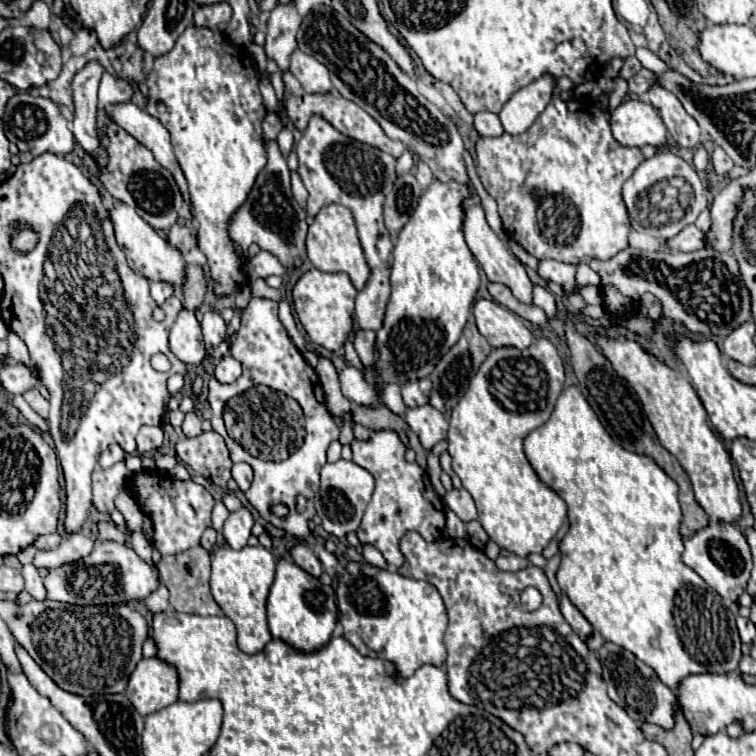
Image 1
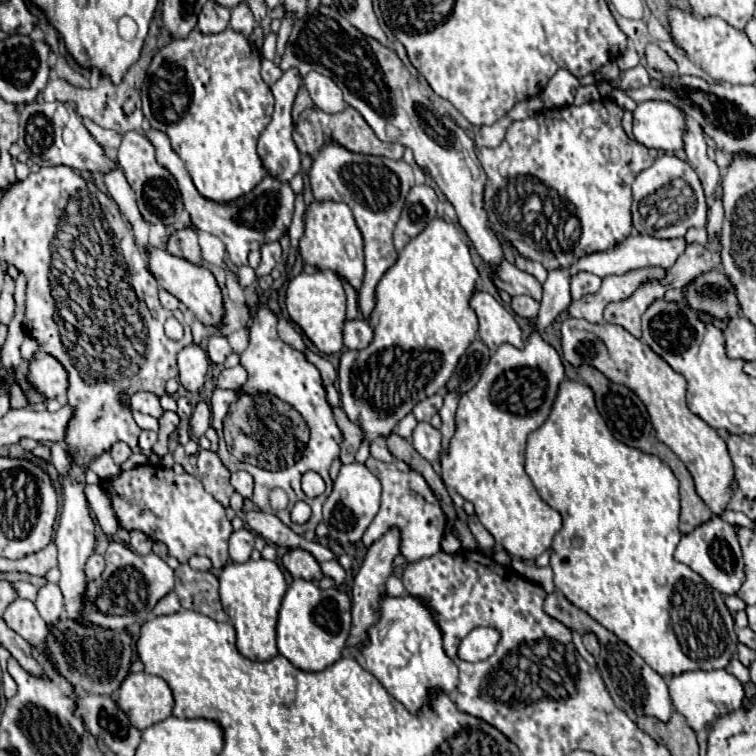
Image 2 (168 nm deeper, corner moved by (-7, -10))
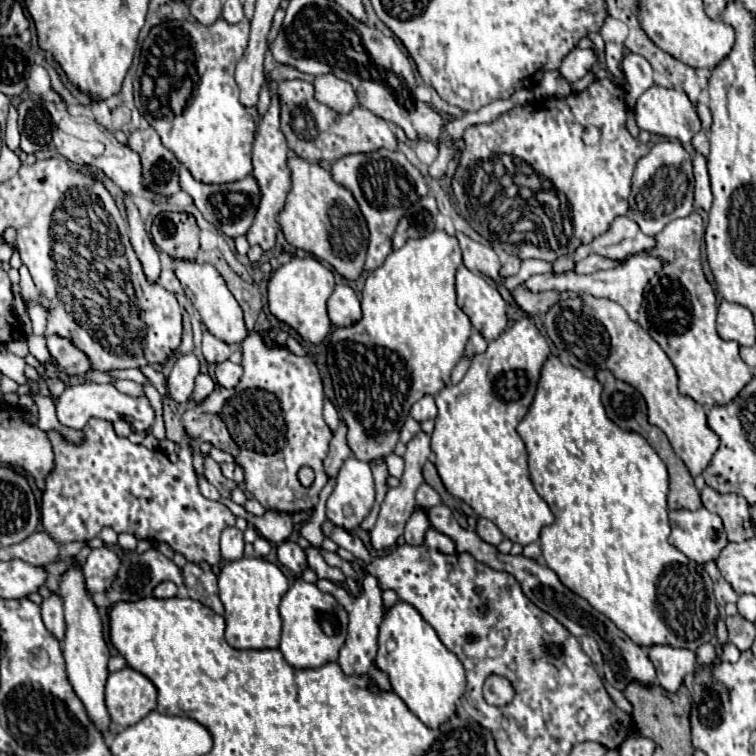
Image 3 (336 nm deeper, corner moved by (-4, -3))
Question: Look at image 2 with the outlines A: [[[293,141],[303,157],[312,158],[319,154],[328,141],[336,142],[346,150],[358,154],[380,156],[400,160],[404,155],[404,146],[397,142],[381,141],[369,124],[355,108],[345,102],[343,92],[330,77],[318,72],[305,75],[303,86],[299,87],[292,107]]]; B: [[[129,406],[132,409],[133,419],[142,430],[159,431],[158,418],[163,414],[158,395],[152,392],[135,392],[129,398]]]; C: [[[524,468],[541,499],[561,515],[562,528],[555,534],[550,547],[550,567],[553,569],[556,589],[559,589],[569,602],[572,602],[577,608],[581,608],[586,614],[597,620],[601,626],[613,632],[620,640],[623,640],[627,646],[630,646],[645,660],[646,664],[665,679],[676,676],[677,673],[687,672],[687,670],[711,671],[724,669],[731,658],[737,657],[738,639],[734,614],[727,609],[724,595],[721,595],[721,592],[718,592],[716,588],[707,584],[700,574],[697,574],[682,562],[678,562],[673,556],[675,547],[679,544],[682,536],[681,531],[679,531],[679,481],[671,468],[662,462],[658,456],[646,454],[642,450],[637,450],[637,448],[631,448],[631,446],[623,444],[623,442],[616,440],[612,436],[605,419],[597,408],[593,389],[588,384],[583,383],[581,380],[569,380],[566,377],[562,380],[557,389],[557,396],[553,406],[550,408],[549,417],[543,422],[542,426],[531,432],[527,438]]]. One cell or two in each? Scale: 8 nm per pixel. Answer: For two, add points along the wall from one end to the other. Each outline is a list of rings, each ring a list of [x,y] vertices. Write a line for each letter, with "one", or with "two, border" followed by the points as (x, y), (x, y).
A: two, border (302, 86), (306, 89), (313, 103), (323, 112), (342, 111), (347, 105)
B: two, border (132, 410), (136, 409), (157, 419)
C: one

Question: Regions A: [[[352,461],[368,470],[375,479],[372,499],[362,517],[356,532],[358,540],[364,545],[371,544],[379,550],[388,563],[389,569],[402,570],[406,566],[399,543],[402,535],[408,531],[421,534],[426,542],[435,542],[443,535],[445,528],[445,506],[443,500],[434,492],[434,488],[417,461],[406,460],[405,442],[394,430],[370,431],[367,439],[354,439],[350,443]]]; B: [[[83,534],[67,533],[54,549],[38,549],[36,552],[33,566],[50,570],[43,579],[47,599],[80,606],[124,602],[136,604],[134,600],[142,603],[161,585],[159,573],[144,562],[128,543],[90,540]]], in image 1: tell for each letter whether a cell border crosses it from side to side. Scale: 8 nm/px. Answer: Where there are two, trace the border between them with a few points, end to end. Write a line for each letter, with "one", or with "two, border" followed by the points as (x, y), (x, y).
A: one
B: two, border (95, 540), (91, 550), (83, 557), (72, 563), (62, 564), (49, 569)

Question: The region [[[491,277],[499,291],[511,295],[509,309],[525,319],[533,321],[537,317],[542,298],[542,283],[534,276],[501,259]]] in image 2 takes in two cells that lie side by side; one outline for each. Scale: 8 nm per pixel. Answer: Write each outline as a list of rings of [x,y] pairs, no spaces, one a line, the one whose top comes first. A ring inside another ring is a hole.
[[[501,259],[501,263],[494,268],[491,277],[492,283],[498,290],[504,291],[511,297],[527,295],[532,296],[534,300],[541,301],[542,283],[505,259]]]
[[[515,296],[510,301],[509,309],[520,317],[533,321],[540,310],[540,301],[534,300],[532,296]]]

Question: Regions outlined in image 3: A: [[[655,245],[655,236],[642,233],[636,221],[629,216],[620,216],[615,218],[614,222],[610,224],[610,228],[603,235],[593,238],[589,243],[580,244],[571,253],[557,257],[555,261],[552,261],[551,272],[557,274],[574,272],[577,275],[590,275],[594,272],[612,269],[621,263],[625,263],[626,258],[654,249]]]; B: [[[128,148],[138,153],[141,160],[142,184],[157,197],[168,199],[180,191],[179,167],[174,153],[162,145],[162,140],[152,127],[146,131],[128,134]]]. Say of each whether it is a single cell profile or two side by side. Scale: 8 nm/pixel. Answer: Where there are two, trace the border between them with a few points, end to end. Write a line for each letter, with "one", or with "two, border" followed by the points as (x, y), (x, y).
A: two, border (624, 260), (612, 260), (600, 254), (591, 253), (582, 258), (575, 265), (573, 271)
B: one

